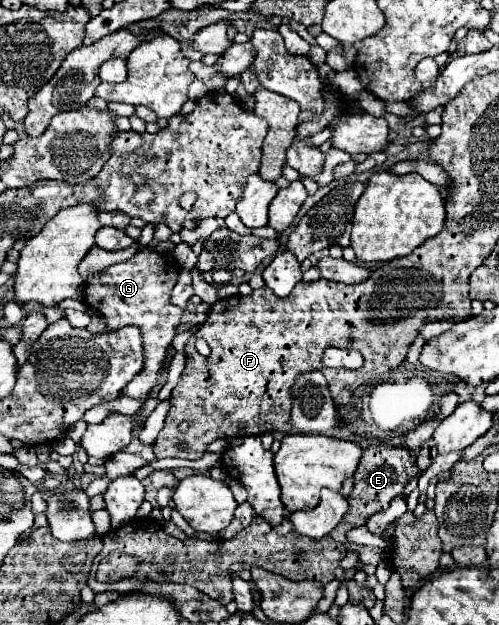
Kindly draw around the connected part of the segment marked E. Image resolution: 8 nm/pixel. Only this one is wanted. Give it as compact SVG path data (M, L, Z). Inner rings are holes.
M381 441L381 443L375 443L375 445L369 445L363 455L361 455L361 461L359 461L359 467L353 475L355 479L355 485L353 485L353 491L351 495L347 497L347 503L349 503L349 511L345 513L343 521L331 531L331 537L337 541L337 543L347 543L345 539L345 533L351 529L351 527L359 527L365 523L365 519L377 511L385 511L389 507L389 503L399 495L403 493L405 485L413 479L421 475L421 469L417 467L415 463L415 457L411 455L411 449L407 447L399 447L399 445L393 445L389 441Z

